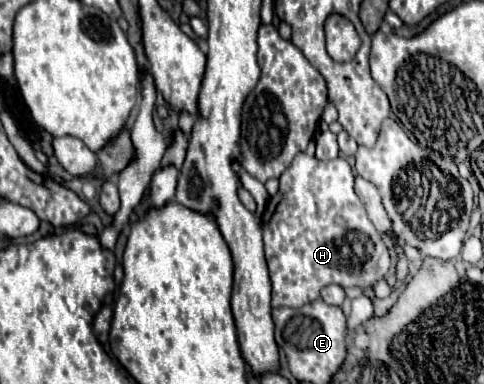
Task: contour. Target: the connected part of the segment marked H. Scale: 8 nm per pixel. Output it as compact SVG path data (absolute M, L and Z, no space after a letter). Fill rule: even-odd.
M299 152L283 172L281 188L263 214L263 244L273 284L273 308L301 308L317 300L321 288L329 284L367 290L389 272L389 250L353 190L353 178L345 158L321 162L305 152ZM363 238L373 244L369 258L365 256Z

